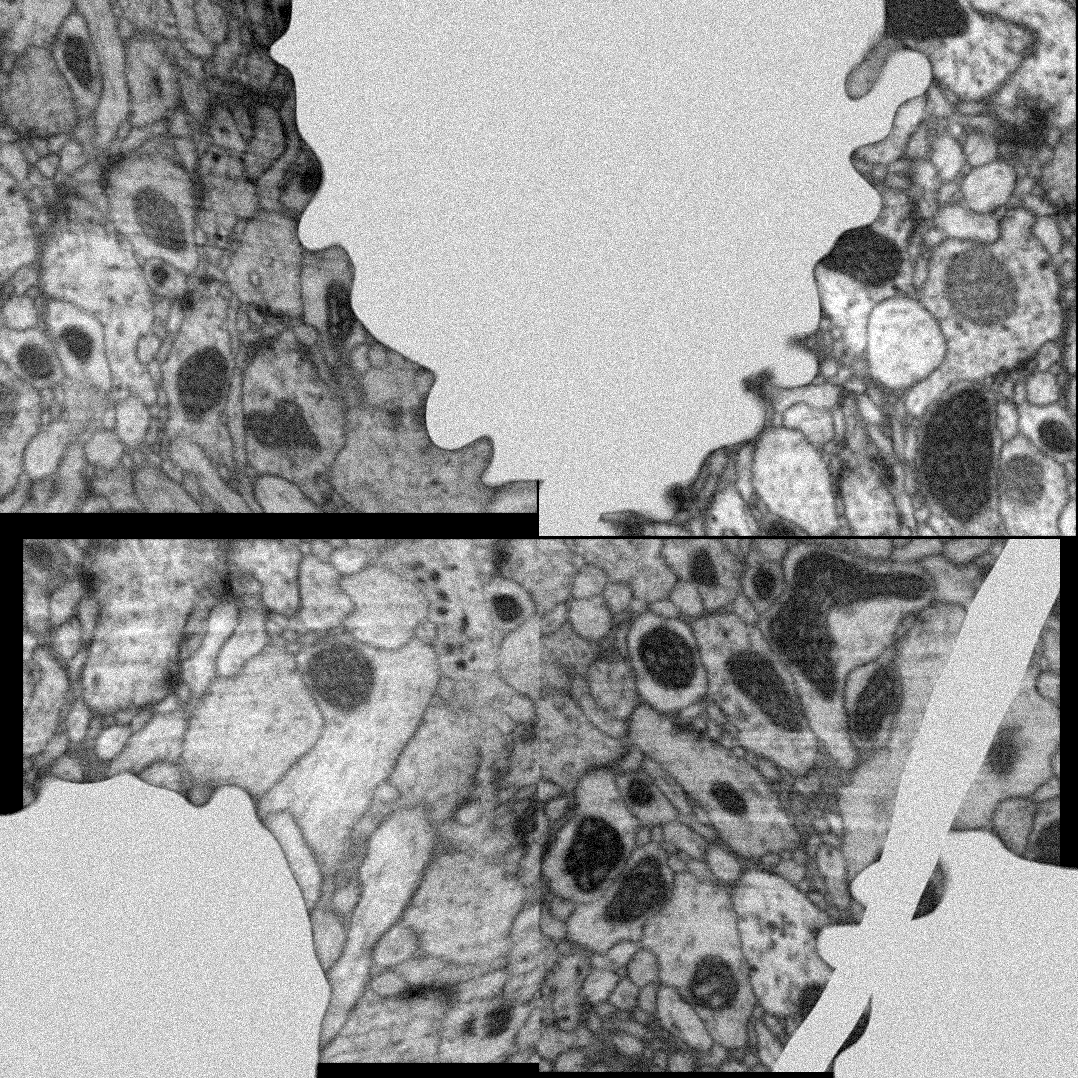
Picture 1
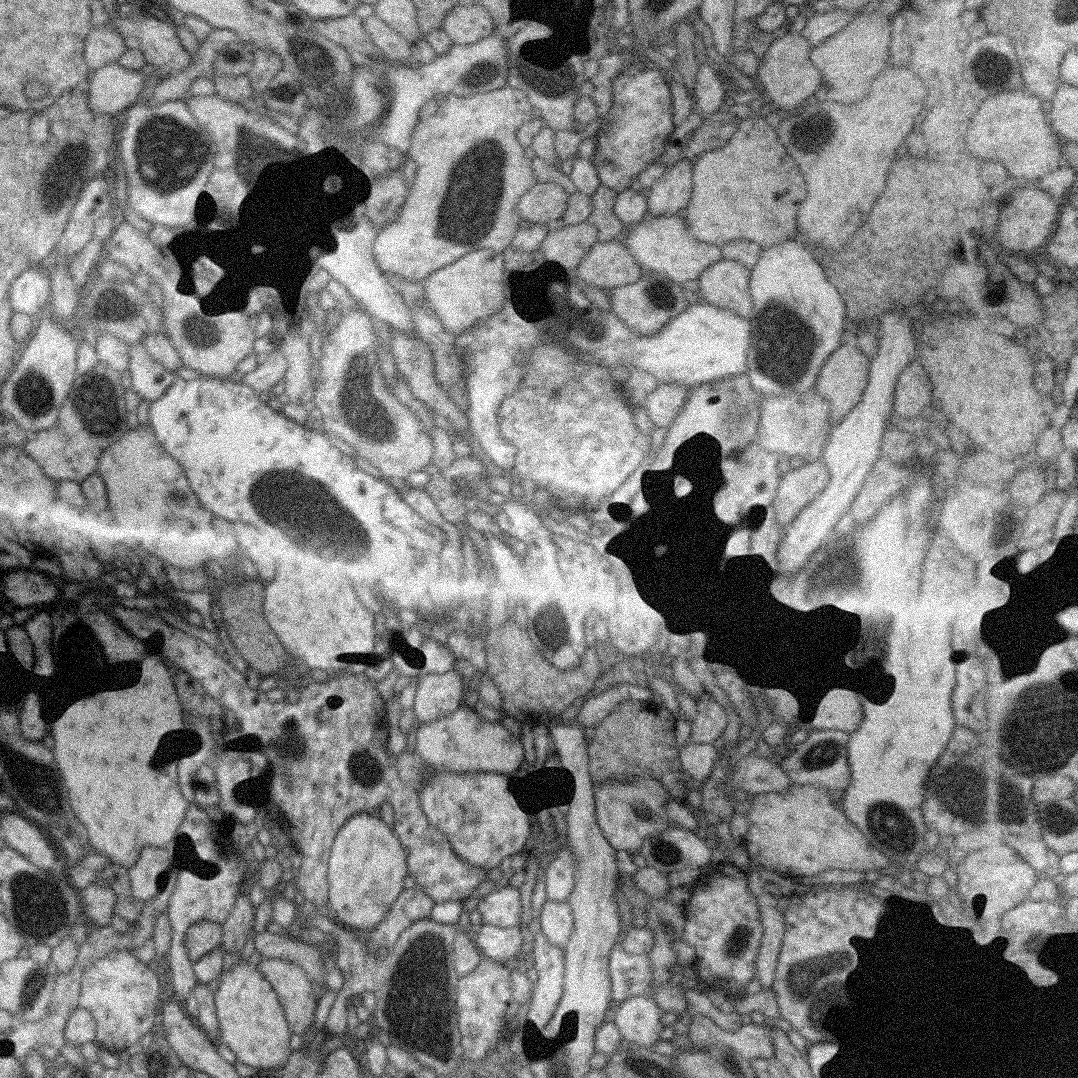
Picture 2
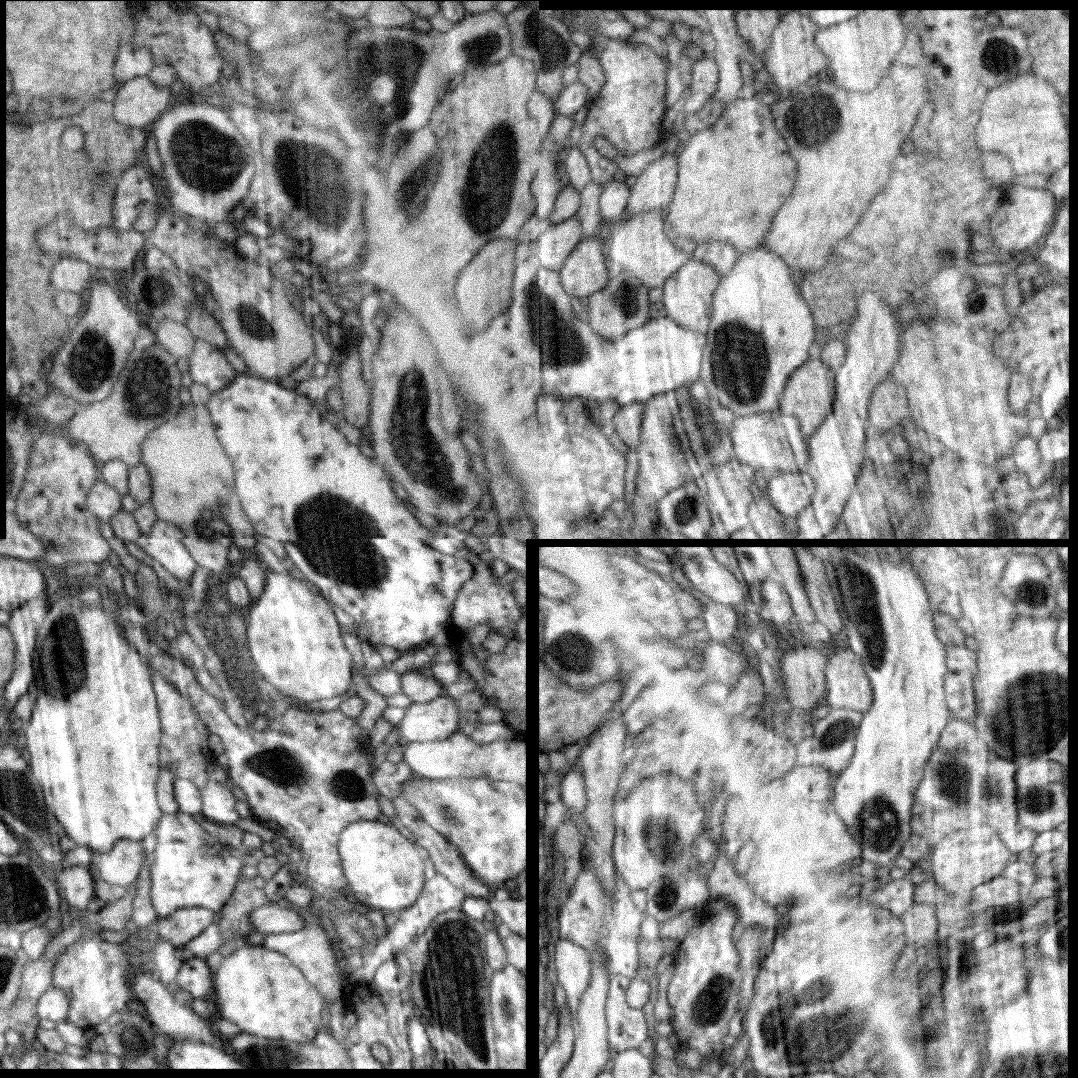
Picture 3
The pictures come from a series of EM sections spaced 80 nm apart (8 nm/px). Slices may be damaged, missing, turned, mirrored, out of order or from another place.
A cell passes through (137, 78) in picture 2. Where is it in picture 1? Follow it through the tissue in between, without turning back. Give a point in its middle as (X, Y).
(591, 619)

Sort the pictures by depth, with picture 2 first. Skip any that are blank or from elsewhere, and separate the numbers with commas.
2, 3, 1

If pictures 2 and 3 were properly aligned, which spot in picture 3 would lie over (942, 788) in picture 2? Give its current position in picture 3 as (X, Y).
(931, 771)

